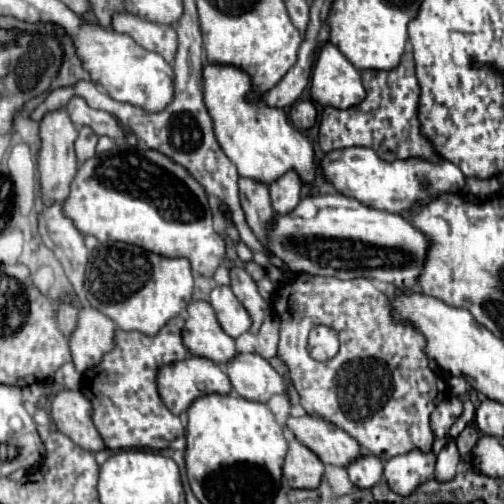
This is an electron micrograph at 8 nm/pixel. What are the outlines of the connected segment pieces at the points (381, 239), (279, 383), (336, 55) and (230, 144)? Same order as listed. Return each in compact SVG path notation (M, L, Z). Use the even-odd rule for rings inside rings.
M317 194L301 198L301 202L289 214L275 214L275 222L267 232L267 250L279 256L295 274L307 272L319 276L335 276L339 280L375 278L381 282L391 282L397 288L413 290L417 286L417 276L423 270L427 238L423 238L423 234L415 230L401 214L389 214L383 210L367 208L361 202L341 194Z
M237 354L227 364L233 390L253 402L269 402L275 394L285 394L283 376L261 354Z
M331 42L321 46L317 52L315 70L311 72L311 98L321 106L339 106L339 108L357 106L365 98L359 70Z
M207 62L203 66L201 88L205 108L215 126L215 138L227 158L237 166L239 174L245 178L259 178L259 182L267 184L287 170L295 170L303 182L315 178L313 146L309 138L291 126L283 108L267 106L263 94L249 98L255 92L255 84L245 70L231 64Z

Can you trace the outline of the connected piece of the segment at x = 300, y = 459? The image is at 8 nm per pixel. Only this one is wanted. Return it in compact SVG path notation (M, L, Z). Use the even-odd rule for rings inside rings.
M291 440L283 464L283 478L291 488L317 488L323 478L325 464L301 442Z

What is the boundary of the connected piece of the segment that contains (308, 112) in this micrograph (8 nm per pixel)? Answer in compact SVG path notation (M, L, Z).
M297 102L293 104L291 112L289 112L289 120L299 128L299 130L311 130L317 122L317 110L313 106L313 102Z

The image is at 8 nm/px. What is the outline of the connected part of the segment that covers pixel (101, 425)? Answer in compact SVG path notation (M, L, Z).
M185 314L171 320L155 336L145 336L141 332L123 332L115 334L115 348L107 352L95 370L83 380L81 392L93 404L93 424L105 446L111 450L163 450L177 436L185 434L185 426L179 416L171 414L157 390L157 372L165 364L185 360L189 356L181 340L181 330L185 326Z

